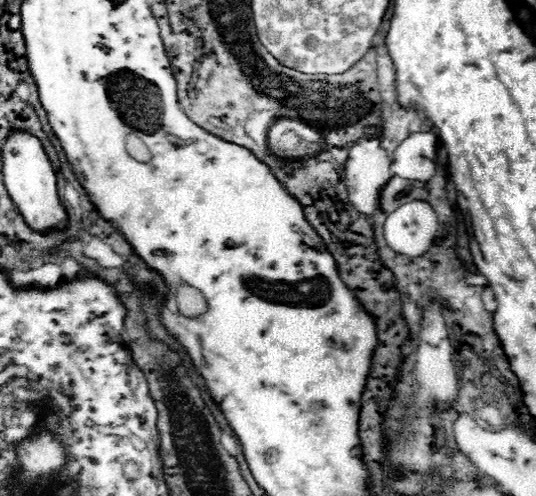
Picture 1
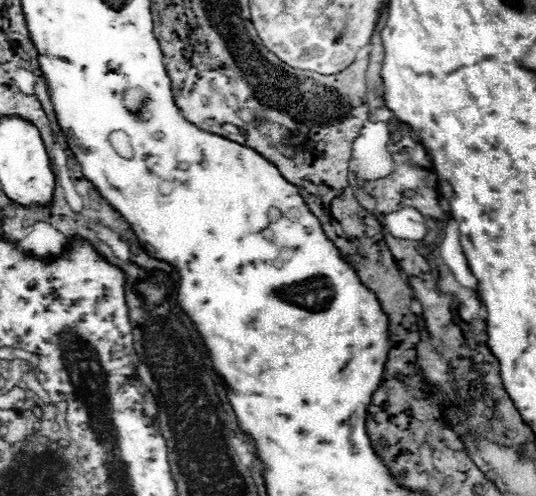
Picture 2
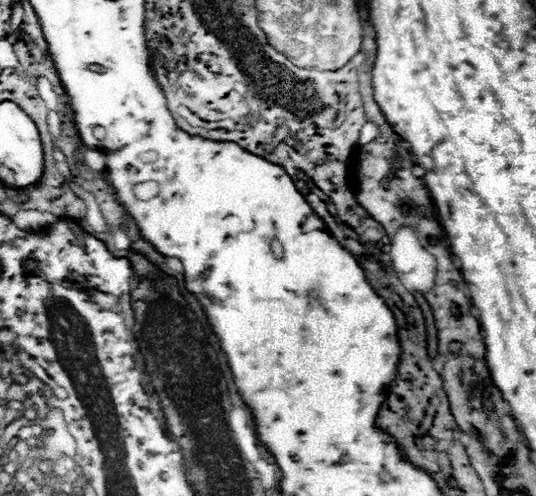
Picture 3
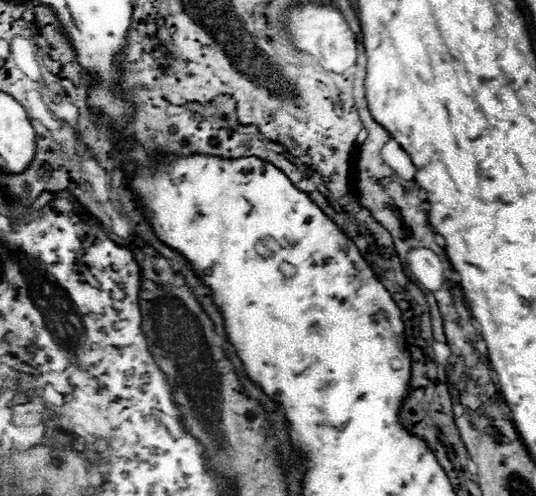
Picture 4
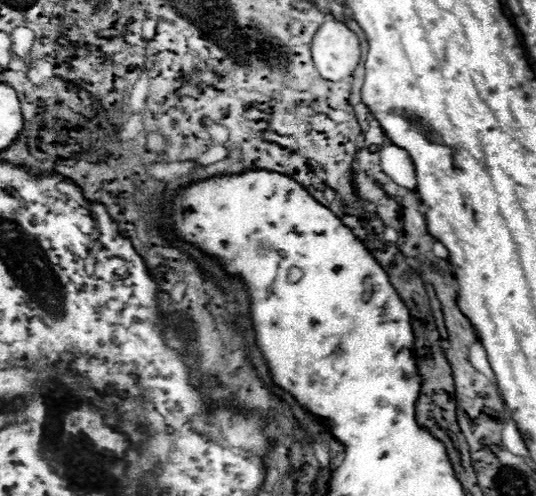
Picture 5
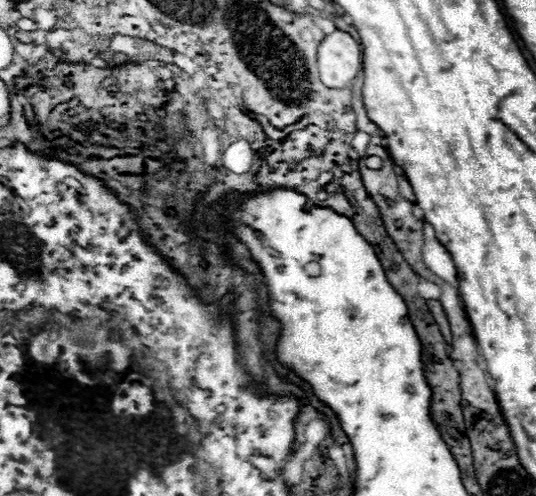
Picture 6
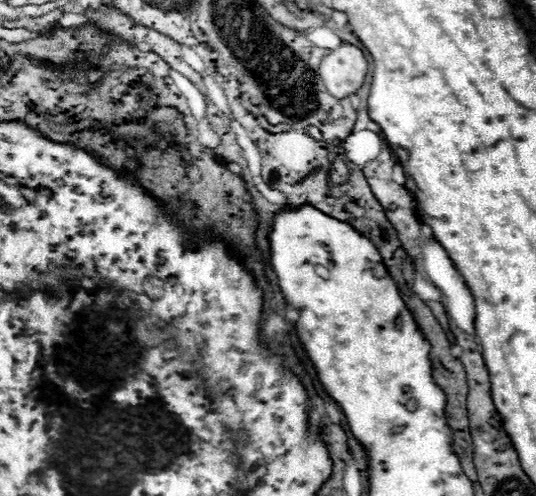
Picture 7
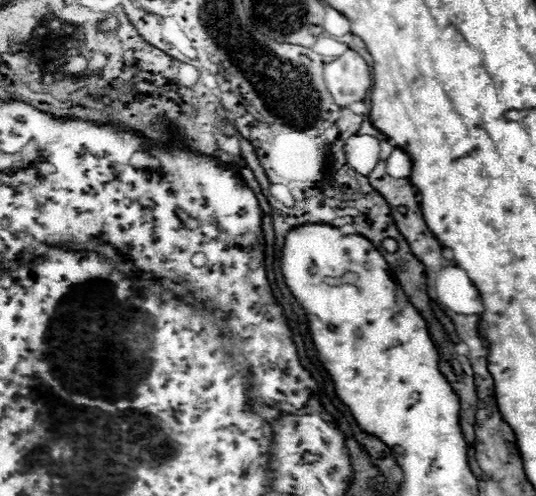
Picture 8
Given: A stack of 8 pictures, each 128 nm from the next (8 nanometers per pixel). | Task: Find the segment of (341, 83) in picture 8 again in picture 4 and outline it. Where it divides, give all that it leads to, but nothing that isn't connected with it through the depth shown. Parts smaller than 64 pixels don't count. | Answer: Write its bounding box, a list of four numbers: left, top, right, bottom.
[286,4,356,74]

